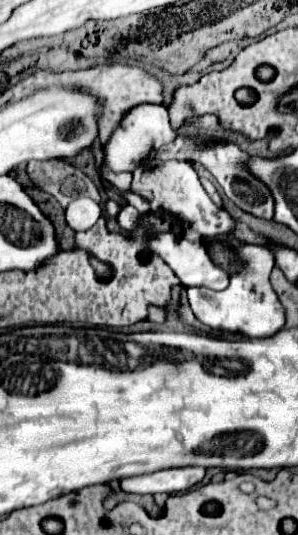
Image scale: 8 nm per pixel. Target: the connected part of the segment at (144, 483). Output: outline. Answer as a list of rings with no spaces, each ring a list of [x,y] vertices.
[[[177,467],[163,469],[149,475],[137,475],[121,479],[121,489],[129,493],[168,493],[177,494],[191,489],[201,483],[205,477],[205,469],[201,467]]]

